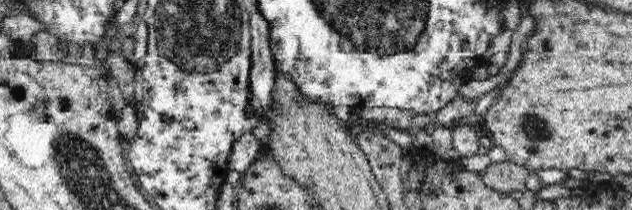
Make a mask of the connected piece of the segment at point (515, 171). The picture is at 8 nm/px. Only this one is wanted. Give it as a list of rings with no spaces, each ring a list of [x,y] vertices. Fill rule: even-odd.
[[[505,160],[490,165],[482,173],[484,182],[494,190],[501,193],[526,190],[526,177],[530,170],[517,165],[514,161]]]

